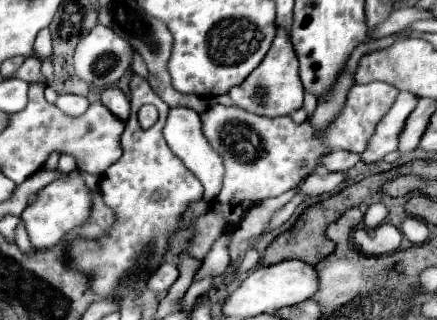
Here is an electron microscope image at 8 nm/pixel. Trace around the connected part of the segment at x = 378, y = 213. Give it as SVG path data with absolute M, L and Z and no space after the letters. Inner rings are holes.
M374 203L374 205L368 207L368 211L366 211L366 215L364 215L364 225L366 225L368 229L374 229L376 225L380 225L380 223L386 219L386 215L388 215L386 205Z

